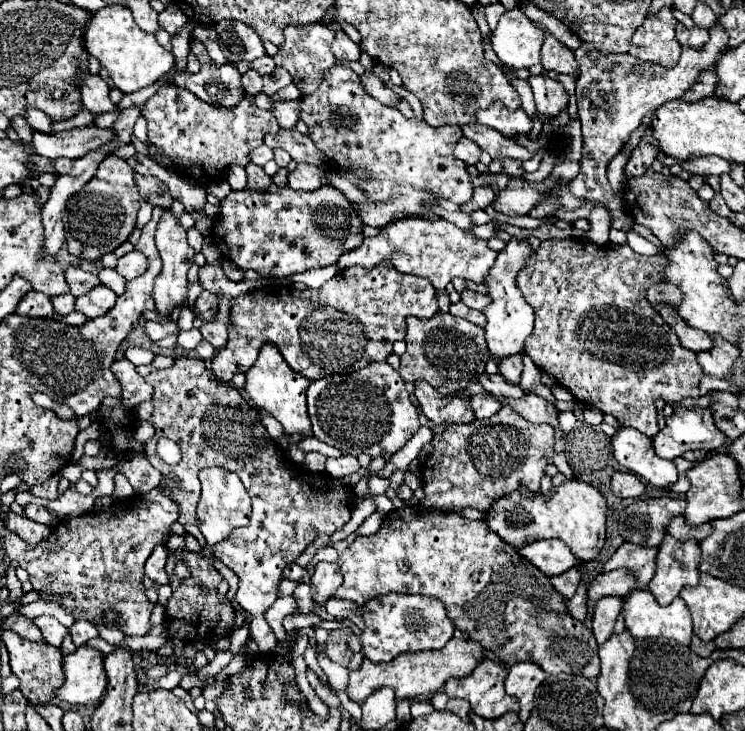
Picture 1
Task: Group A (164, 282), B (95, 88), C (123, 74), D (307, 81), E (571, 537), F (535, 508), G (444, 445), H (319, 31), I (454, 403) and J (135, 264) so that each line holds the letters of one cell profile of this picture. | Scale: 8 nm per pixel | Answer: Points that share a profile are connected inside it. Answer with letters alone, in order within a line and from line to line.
A
B
C
D H
E F
G
I
J

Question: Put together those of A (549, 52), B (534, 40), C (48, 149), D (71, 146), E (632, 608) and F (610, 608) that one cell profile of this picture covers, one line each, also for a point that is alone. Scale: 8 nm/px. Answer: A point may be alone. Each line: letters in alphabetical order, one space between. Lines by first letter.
A
B
C D
E
F

